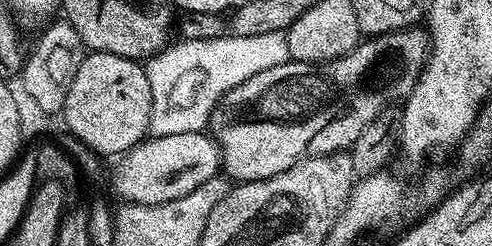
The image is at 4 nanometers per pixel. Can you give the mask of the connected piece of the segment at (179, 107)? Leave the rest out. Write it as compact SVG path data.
M283 32L257 34L255 38L238 38L229 34L209 40L180 40L169 43L146 64L152 99L151 135L169 136L170 134L204 132L207 129L208 120L210 124L210 117L217 111L220 101L231 88L237 88L239 84L246 82L246 78L254 78L254 74L262 74L262 70L270 70L270 66L286 64L289 60L288 37Z

